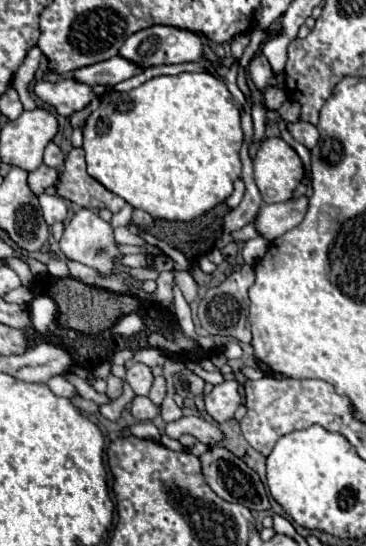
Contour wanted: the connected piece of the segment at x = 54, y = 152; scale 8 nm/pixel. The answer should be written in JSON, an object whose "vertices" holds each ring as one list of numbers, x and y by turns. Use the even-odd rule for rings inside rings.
{"vertices":[[49,143,47,149,45,149,45,159,43,159,43,163,45,163,47,167,59,169,59,167,63,165,63,161,65,161,65,155,63,155,61,147,55,145,55,143]]}

